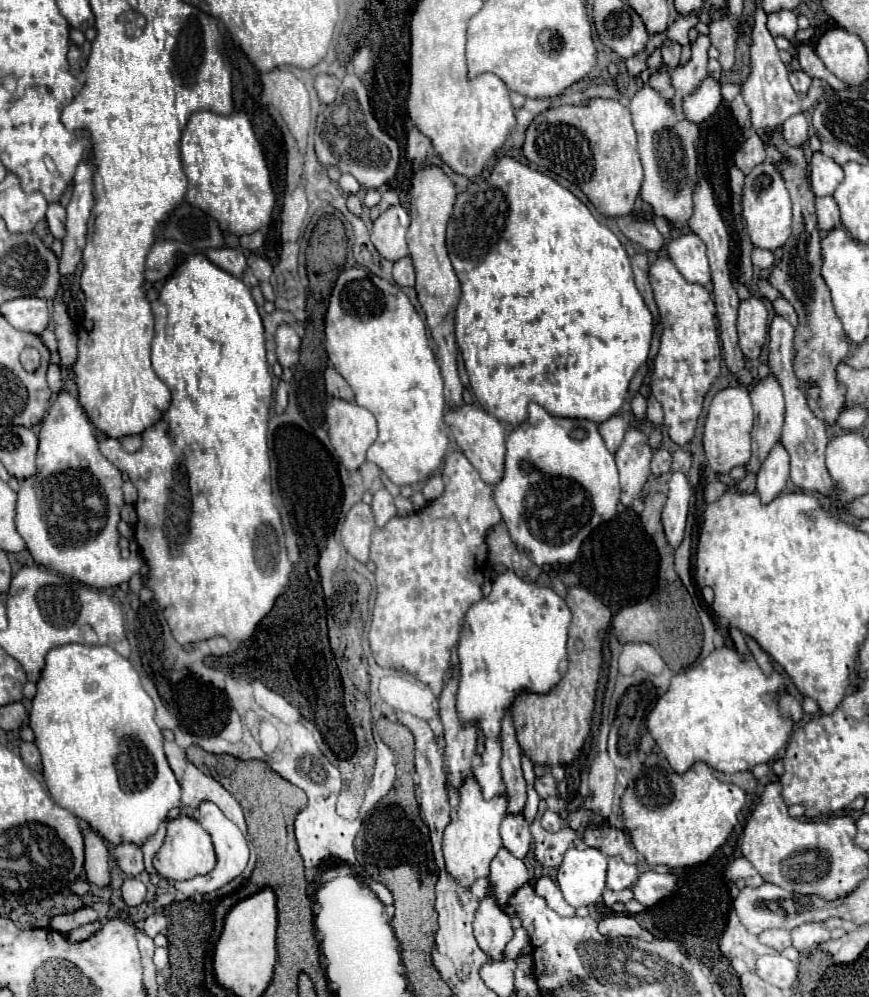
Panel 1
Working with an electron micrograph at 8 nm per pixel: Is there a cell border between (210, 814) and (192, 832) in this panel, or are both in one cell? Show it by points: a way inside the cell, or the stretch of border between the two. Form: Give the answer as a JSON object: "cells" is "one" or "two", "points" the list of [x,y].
{"cells":"two","points":[[170,885],[176,881],[190,880],[195,878],[195,876],[207,874],[207,872],[213,870],[217,863],[211,837],[199,824],[196,817]]}

